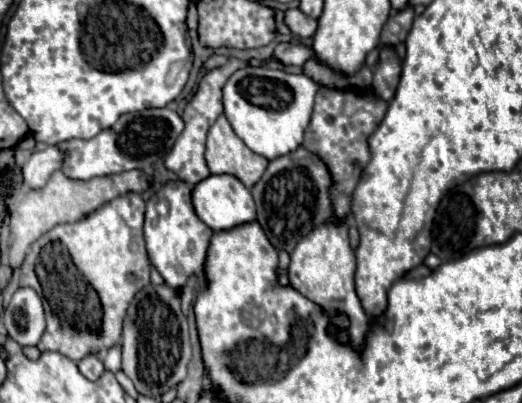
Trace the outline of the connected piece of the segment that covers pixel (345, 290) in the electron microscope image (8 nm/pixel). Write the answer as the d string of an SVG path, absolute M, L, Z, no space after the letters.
M344 220L342 226L316 228L312 236L306 236L304 240L300 240L300 244L296 246L296 252L292 252L288 280L294 290L298 290L302 296L306 296L316 306L320 306L328 318L346 316L350 326L338 328L336 324L328 324L328 332L338 342L354 348L356 352L362 352L370 326L368 326L368 316L364 314L360 300L354 292L354 270L356 270L356 258L348 242L348 222Z

